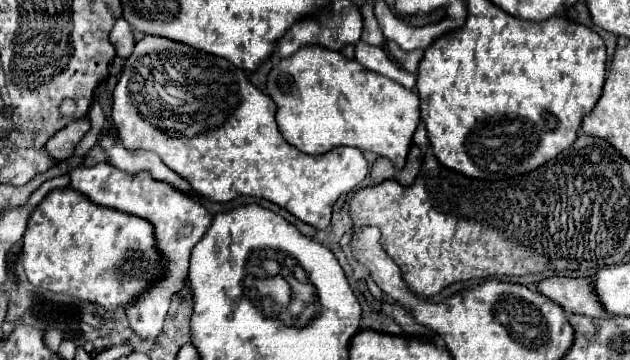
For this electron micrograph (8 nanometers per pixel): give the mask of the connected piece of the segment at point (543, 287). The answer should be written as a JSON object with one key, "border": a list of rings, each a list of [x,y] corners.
{"border":[[[550,277],[538,283],[538,291],[558,303],[566,313],[580,313],[588,317],[612,317],[600,307],[592,291],[592,279],[568,279],[568,277]]]}

